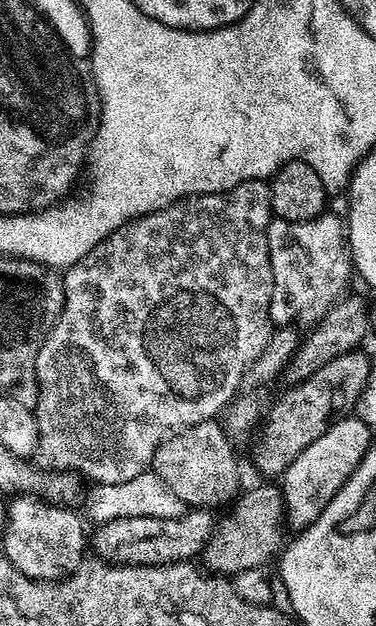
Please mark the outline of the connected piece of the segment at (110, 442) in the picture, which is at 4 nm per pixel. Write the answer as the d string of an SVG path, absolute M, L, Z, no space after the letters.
M243 182L236 188L225 190L219 194L193 194L190 198L183 198L162 210L153 210L151 214L145 214L139 218L131 218L129 222L118 230L114 230L102 241L96 244L96 248L92 248L92 252L88 252L88 256L84 256L84 260L80 260L64 274L64 301L62 311L59 314L58 324L50 329L50 335L44 340L44 344L38 353L36 360L36 372L38 373L38 404L36 407L36 417L39 427L46 428L46 425L54 426L54 430L43 429L38 436L37 457L42 457L47 467L50 468L76 468L77 473L83 479L91 478L89 481L94 484L120 484L124 480L132 480L136 476L147 473L148 467L153 463L154 454L158 451L158 445L169 438L171 434L185 430L187 426L195 426L203 420L213 419L215 416L221 415L223 411L231 404L232 399L239 393L238 385L242 382L242 377L246 378L250 367L258 356L265 350L272 331L272 323L270 320L270 297L272 296L272 288L274 287L274 277L272 276L272 264L270 263L270 249L266 243L266 230L270 227L272 221L271 211L271 187L264 183L261 186L246 186Z

